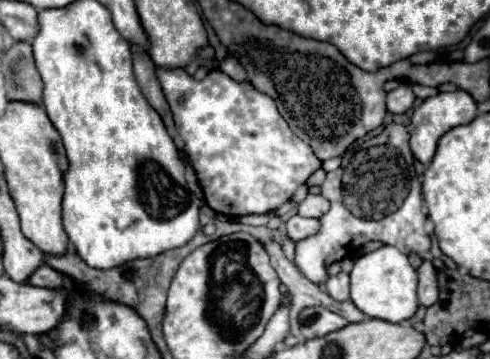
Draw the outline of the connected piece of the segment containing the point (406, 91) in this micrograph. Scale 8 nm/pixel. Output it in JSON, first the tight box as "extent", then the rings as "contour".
{"extent":[386,83,414,113],"contour":[[[404,83],[404,85],[400,85],[398,89],[394,89],[394,91],[388,93],[386,109],[388,109],[390,113],[406,113],[406,111],[412,107],[412,103],[414,103],[414,93],[412,93],[412,89]]]}

